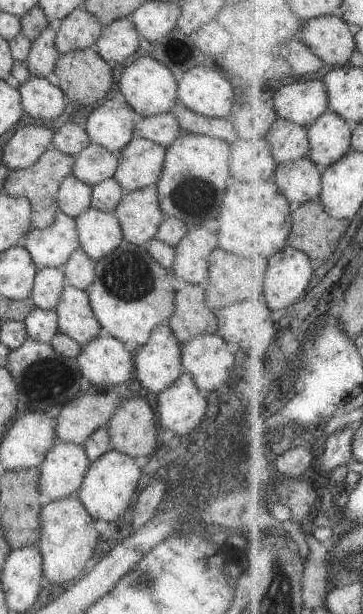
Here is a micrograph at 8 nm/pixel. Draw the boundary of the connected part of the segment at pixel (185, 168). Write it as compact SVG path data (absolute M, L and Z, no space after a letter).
M180 130L179 135L165 148L162 161L162 170L154 184L160 210L166 217L174 217L181 220L188 227L202 224L216 216L222 192L227 187L230 179L228 168L229 144L223 140L212 138L208 135L194 134Z

